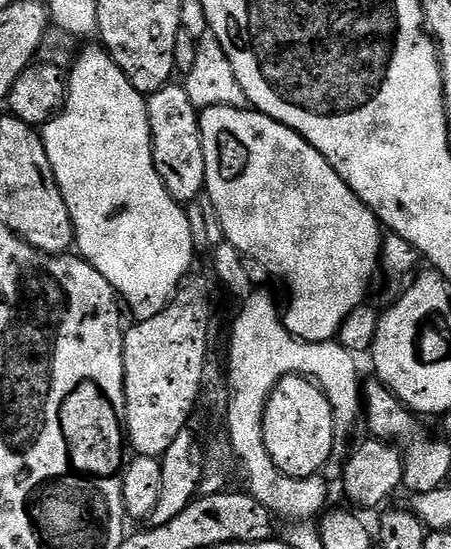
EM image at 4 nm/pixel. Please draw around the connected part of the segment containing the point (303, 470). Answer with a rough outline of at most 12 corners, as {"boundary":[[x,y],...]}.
{"boundary":[[281,378],[262,421],[268,456],[313,478],[334,450],[321,386]]}

